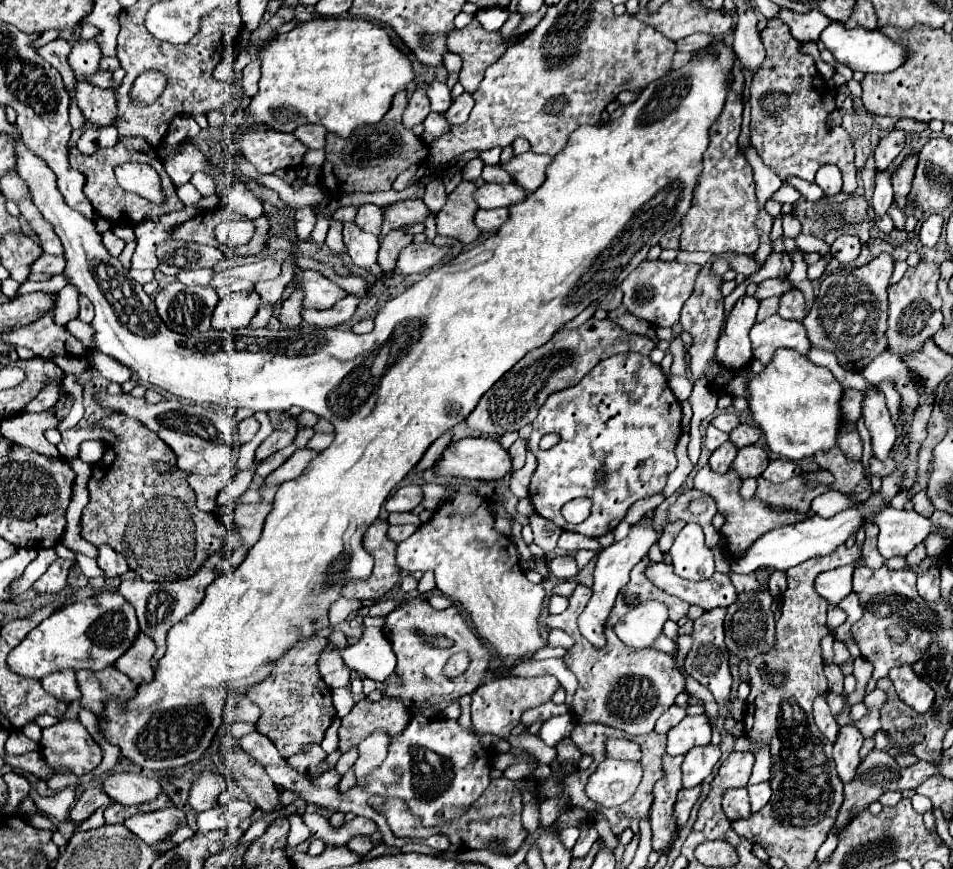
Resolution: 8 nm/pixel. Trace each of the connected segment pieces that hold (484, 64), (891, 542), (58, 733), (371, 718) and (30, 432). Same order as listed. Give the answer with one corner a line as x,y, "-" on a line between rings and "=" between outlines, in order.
475,19
465,29
451,33
449,47
463,59
459,83
467,93
473,93
479,87
485,69
493,65
507,49
507,45
503,45
503,41
499,39
499,31
483,31
483,27
=
887,505
883,511
866,519
862,525
875,523
879,531
879,553
889,557
907,557
911,549
915,549
929,533
931,533
931,521
927,517
921,517
915,511
899,511
=
63,719
43,729
39,749
53,773
63,775
91,773
103,759
101,747
77,719
=
361,699
349,715
341,719
339,749
347,751
351,745
361,743
375,729
385,729
391,737
399,735
411,721
411,709
401,699
369,701
=
51,411
35,413
35,415
17,415
1,421
1,435
17,445
35,449
35,451
51,458
61,458
58,449
52,448
45,440
45,429
57,427
59,421

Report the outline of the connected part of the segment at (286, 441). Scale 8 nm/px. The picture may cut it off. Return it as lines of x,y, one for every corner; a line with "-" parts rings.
281,413
279,415
279,425
275,427
275,431
257,447
255,463
261,463
263,459
273,455
275,451
291,445
295,435
297,435
297,421
289,413

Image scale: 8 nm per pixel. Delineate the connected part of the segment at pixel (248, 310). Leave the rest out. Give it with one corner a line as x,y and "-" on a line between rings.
257,291
251,293
229,293
213,311
211,327
219,331
231,331
247,327
251,317
257,313
261,297

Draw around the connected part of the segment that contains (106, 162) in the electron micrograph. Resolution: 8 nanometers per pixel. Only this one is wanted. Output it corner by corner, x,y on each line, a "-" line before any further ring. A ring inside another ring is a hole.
129,137
129,139
121,139
115,147
107,149
107,151
99,151
99,155
93,155
93,157
85,157
85,155
79,155
79,149
71,149
69,151
69,161
71,165
81,171
85,175
85,195
87,199
93,203
95,211
115,223
115,225
129,225
129,227
135,227
139,223
143,223
145,219
155,219
159,215
165,215
169,211
175,211
175,209
181,209
183,203
181,199
177,197
175,193
175,185
171,183
171,179
167,179
167,173
163,169
163,165
159,163
159,157
155,155
155,149
151,145
147,145
145,139
139,139
139,137
-
125,161
141,161
141,163
147,163
151,167
159,167
161,169
161,183
165,183
165,201
161,205
155,205
135,193
129,193
129,191
123,191
119,185
117,185
117,179
115,179
115,167
125,163

